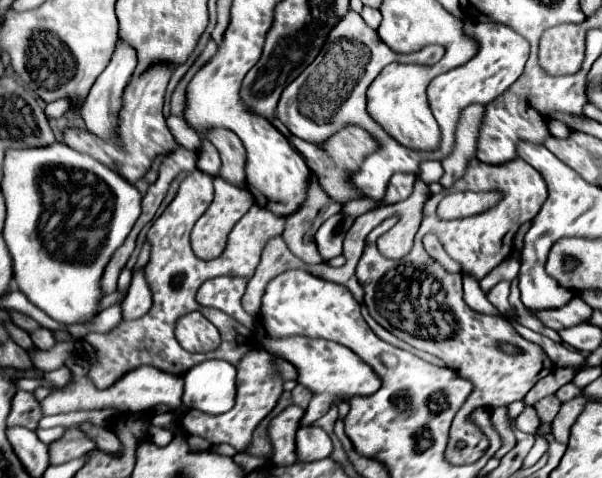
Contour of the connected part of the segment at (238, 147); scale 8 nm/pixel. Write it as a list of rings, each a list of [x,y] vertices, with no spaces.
[[[205,129],[203,135],[217,145],[217,151],[221,153],[221,177],[231,185],[245,183],[245,149],[239,137],[229,129]]]

